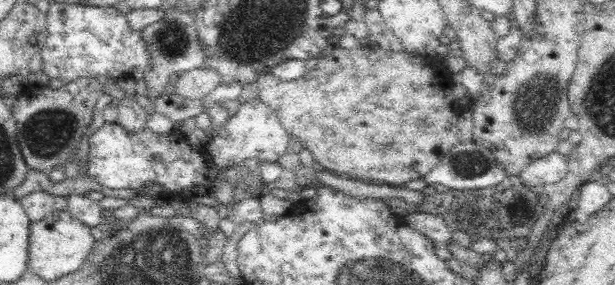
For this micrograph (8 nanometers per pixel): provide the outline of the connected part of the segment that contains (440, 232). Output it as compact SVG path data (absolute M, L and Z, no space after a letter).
M418 212L413 215L405 214L401 218L404 224L421 233L434 244L453 243L454 233L440 216Z

